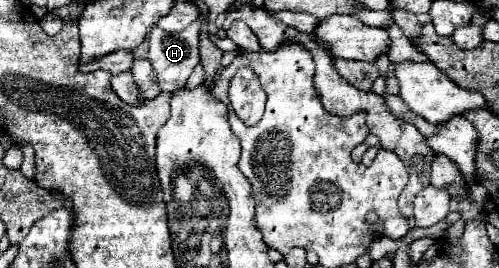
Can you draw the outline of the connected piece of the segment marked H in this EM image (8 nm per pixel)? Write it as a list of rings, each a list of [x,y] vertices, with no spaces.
[[[196,19],[192,25],[188,25],[186,29],[178,31],[178,33],[168,33],[168,31],[156,27],[156,25],[148,33],[148,41],[150,41],[148,59],[150,59],[150,63],[152,63],[154,71],[156,71],[158,85],[160,85],[162,91],[172,93],[178,87],[184,87],[186,81],[188,81],[188,75],[200,63],[200,53],[198,53],[200,27],[202,27],[202,19]]]

